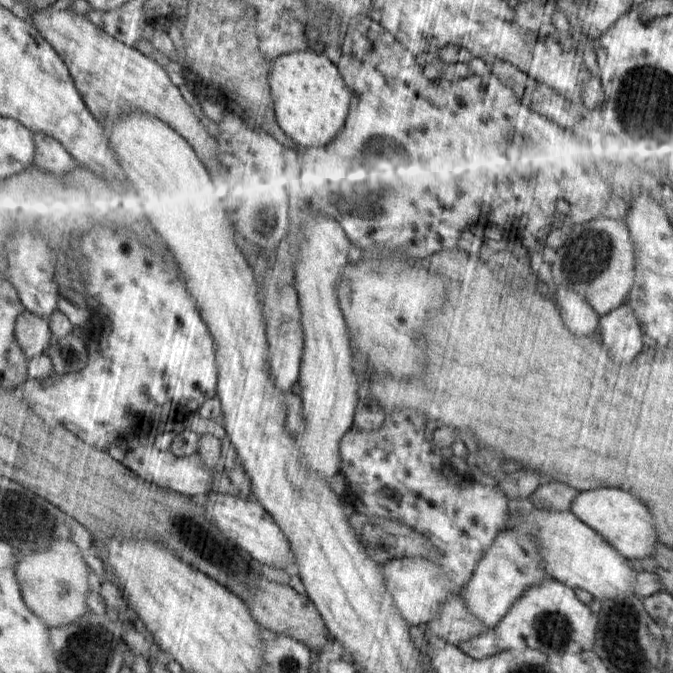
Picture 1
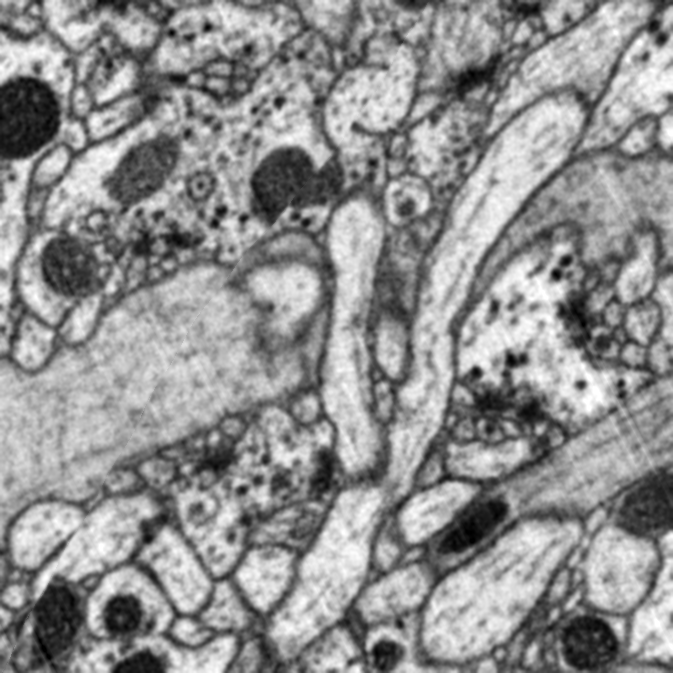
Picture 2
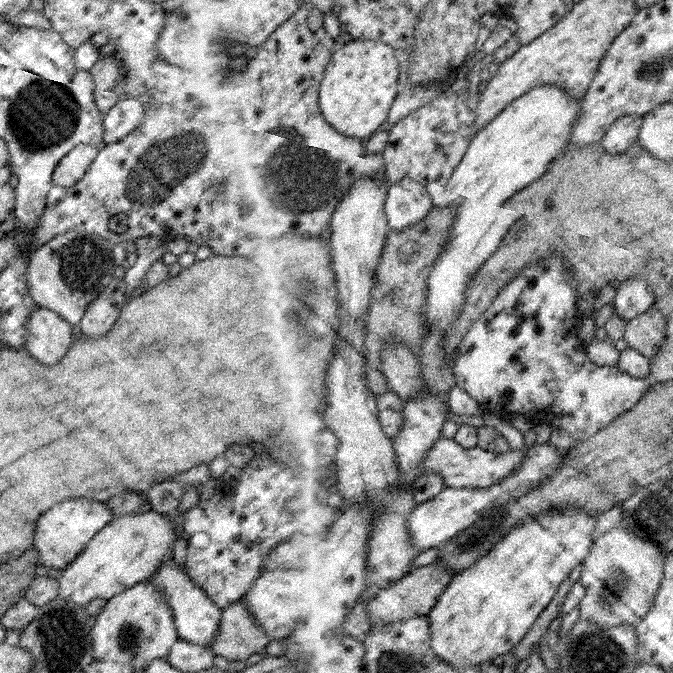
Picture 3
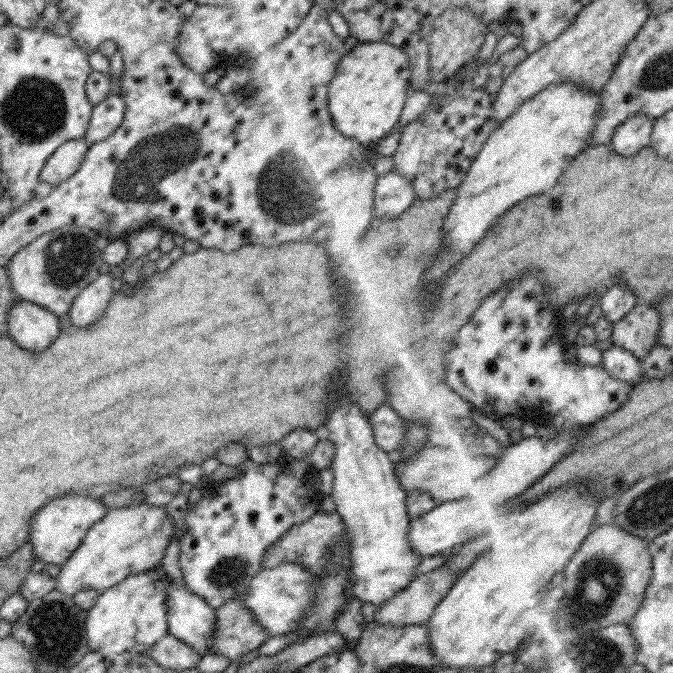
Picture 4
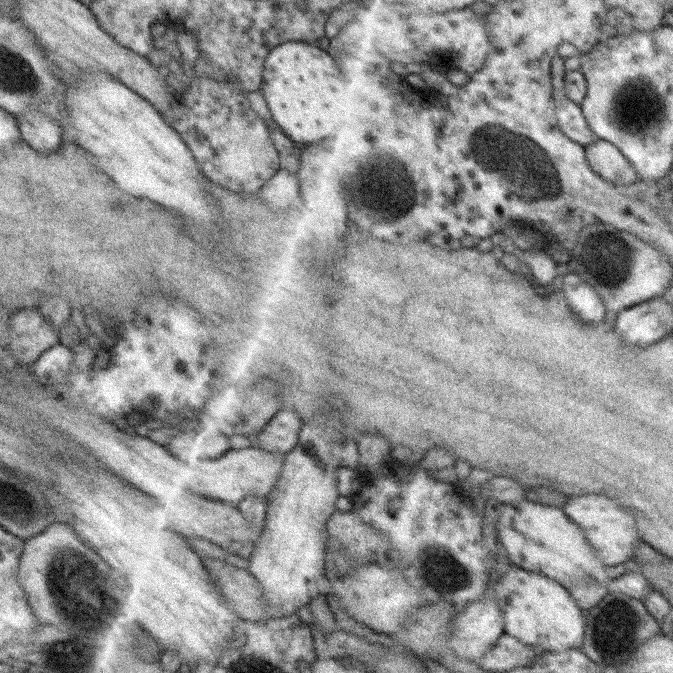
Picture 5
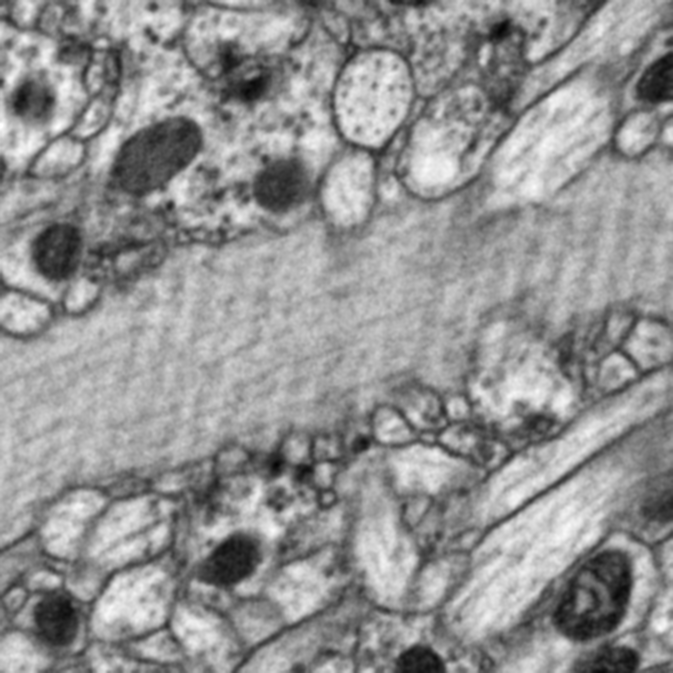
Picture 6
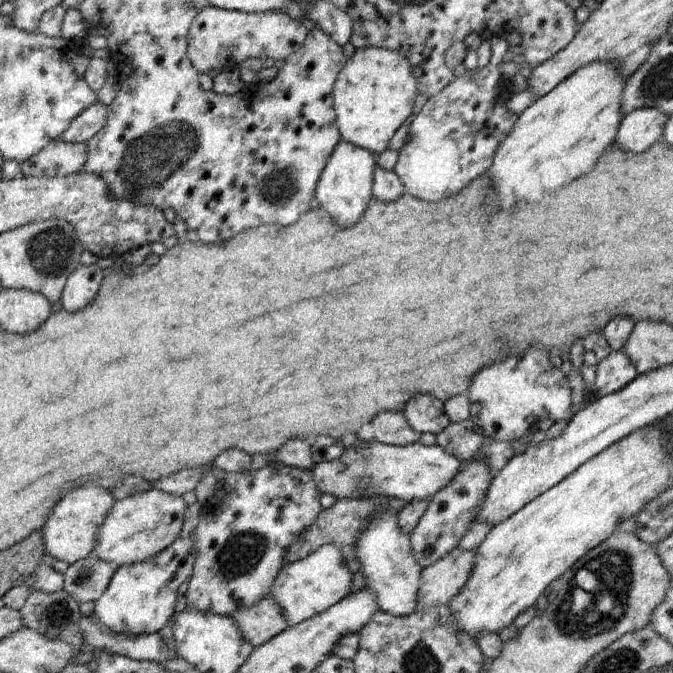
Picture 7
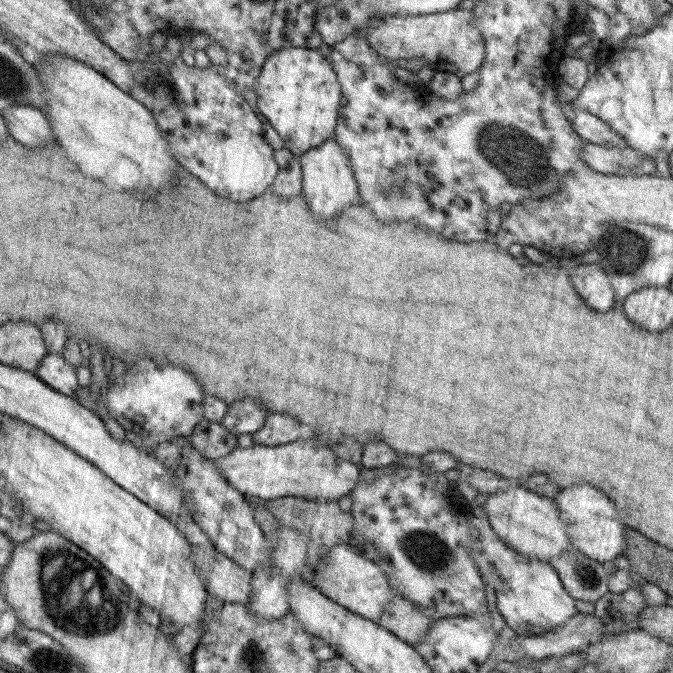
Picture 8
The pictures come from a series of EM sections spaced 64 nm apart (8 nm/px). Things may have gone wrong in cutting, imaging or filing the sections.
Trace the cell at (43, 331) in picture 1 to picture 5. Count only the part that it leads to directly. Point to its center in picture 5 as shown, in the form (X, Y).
(28, 334)

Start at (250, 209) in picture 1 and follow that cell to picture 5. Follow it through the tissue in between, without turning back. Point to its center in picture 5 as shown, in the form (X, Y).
(281, 191)

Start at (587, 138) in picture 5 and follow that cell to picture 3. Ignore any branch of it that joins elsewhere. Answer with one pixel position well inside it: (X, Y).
(127, 115)

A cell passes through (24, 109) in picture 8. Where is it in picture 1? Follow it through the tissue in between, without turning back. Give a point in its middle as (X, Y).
(50, 157)

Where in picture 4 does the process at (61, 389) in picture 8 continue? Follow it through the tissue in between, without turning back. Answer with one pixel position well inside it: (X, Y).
(623, 366)

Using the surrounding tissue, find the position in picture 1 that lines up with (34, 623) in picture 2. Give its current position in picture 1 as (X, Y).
(639, 636)

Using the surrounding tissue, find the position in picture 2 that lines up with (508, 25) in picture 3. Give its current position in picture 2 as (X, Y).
(529, 23)

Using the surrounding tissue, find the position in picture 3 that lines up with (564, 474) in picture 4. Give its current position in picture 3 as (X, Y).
(577, 476)

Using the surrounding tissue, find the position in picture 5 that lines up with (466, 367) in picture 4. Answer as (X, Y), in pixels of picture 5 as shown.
(206, 368)

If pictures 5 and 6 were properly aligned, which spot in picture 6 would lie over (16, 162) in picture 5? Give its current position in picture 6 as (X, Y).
(659, 169)

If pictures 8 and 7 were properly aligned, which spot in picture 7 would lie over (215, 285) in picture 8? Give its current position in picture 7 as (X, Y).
(457, 285)

